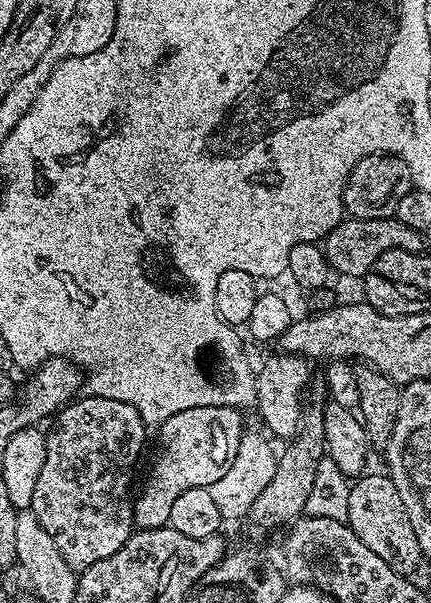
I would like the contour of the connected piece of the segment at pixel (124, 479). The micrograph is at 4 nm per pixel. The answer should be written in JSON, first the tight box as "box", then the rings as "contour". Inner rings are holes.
{"box":[29,396,147,572],"contour":[[[92,396],[78,397],[58,410],[51,425],[53,427],[48,427],[45,436],[47,456],[43,460],[35,492],[31,495],[29,510],[39,520],[44,531],[55,540],[60,555],[70,568],[80,572],[91,568],[91,564],[99,560],[107,560],[107,556],[115,556],[115,552],[119,552],[119,548],[123,548],[123,544],[135,532],[133,498],[129,494],[129,485],[133,482],[137,457],[145,446],[147,427],[131,404]]]}

